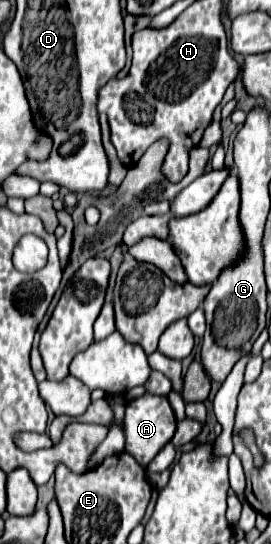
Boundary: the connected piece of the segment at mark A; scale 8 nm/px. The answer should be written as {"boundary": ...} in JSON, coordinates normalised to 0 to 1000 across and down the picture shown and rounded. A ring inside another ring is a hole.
{"boundary":[[[531,724],[465,743],[454,785],[461,827],[472,827],[509,846],[517,857],[539,860],[554,853],[554,846],[605,824],[605,816],[635,809],[642,790],[649,790],[649,768],[613,728]]]}

